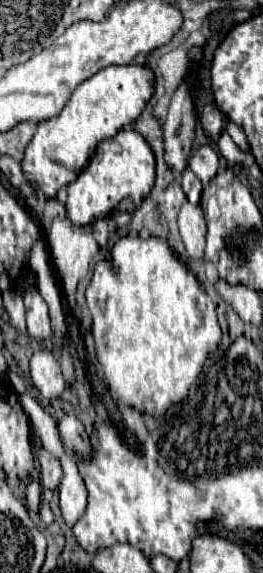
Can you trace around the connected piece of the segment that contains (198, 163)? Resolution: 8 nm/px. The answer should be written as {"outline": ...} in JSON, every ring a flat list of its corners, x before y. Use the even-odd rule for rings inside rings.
{"outline":[[203,145,197,151,193,151,189,167,201,179,201,183,207,185,219,169,219,155,209,145]]}

